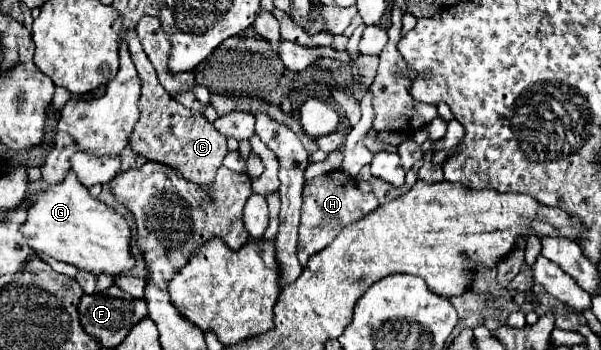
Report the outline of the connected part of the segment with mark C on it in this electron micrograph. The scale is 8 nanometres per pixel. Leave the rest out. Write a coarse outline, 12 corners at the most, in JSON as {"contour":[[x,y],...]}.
{"contour":[[135,32],[133,150],[207,188],[229,152],[201,112],[163,90]]}

